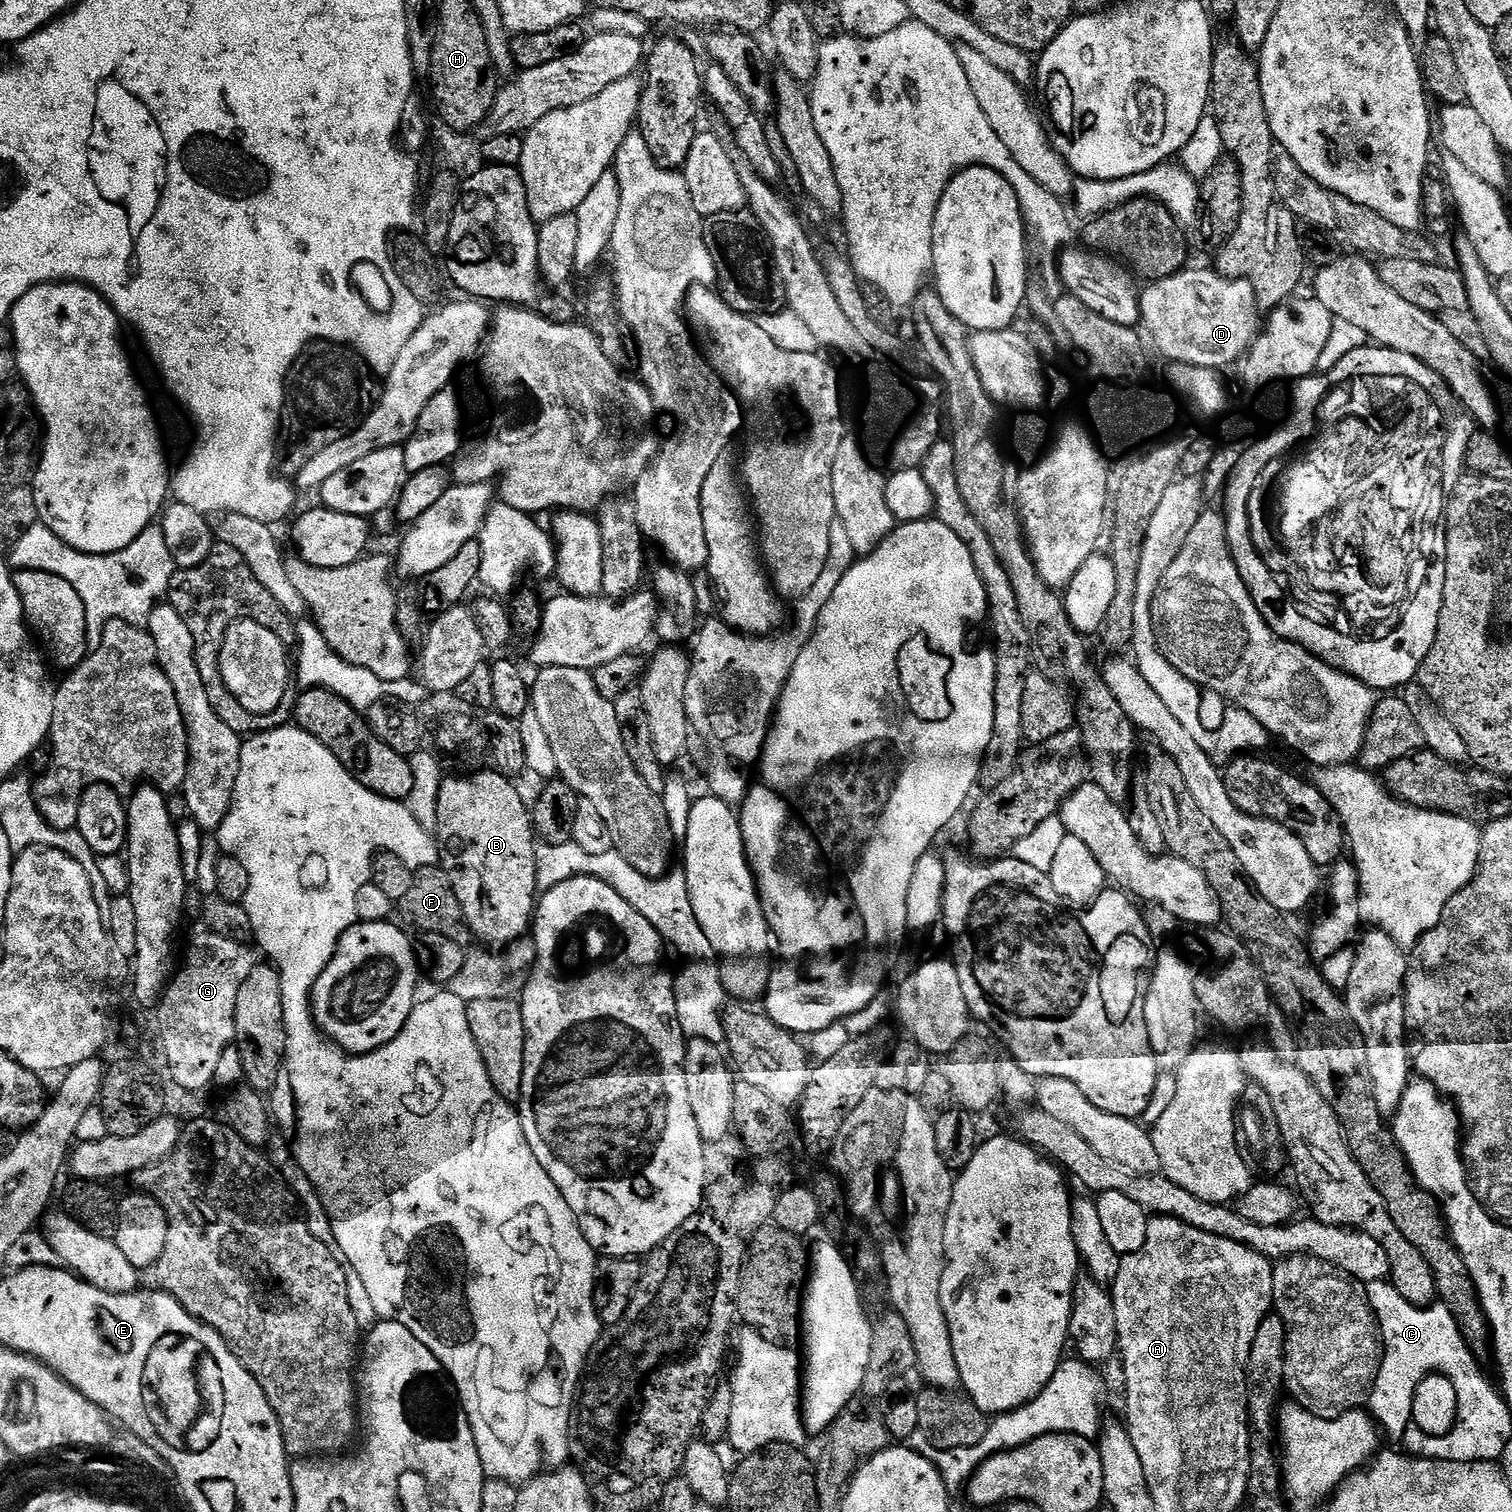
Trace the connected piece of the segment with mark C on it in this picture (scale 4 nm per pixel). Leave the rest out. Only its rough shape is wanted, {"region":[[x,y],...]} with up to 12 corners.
{"region":[[1366,1285],[1382,1341],[1371,1415],[1403,1441],[1414,1394],[1480,1368],[1452,1311]]}

